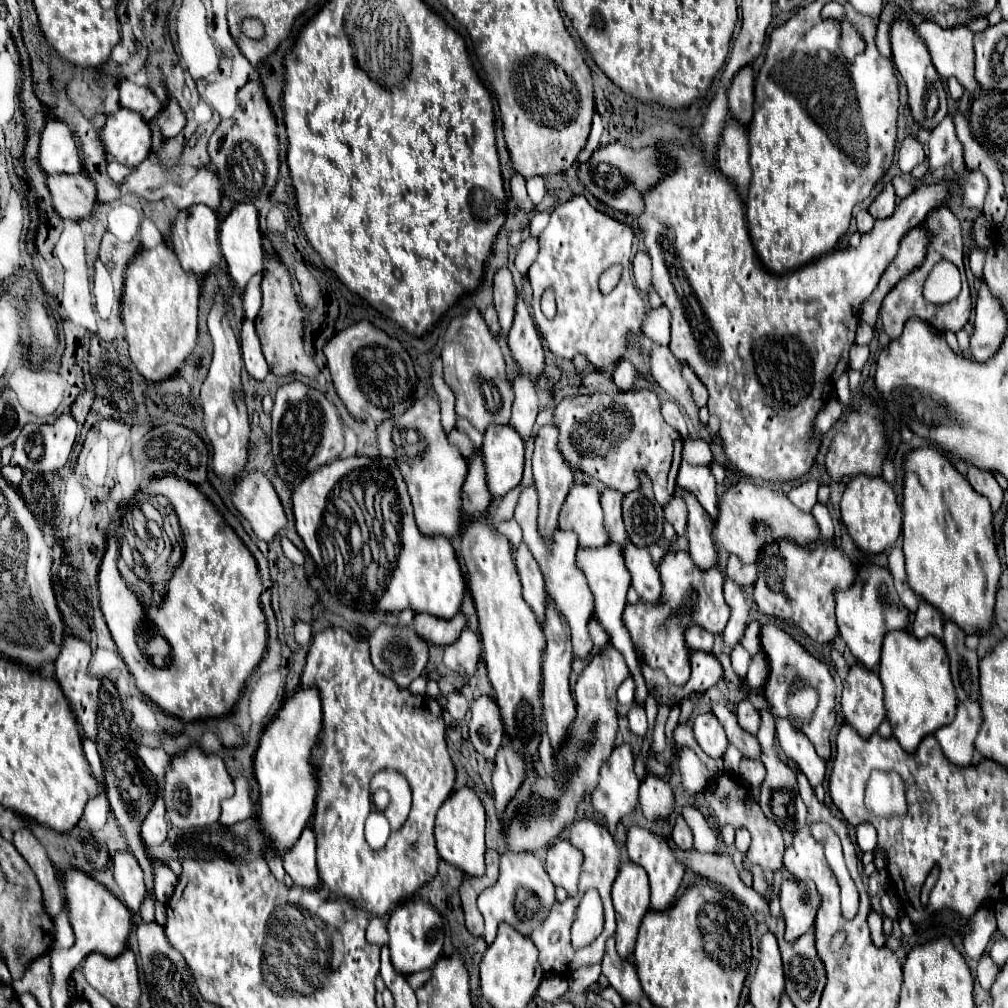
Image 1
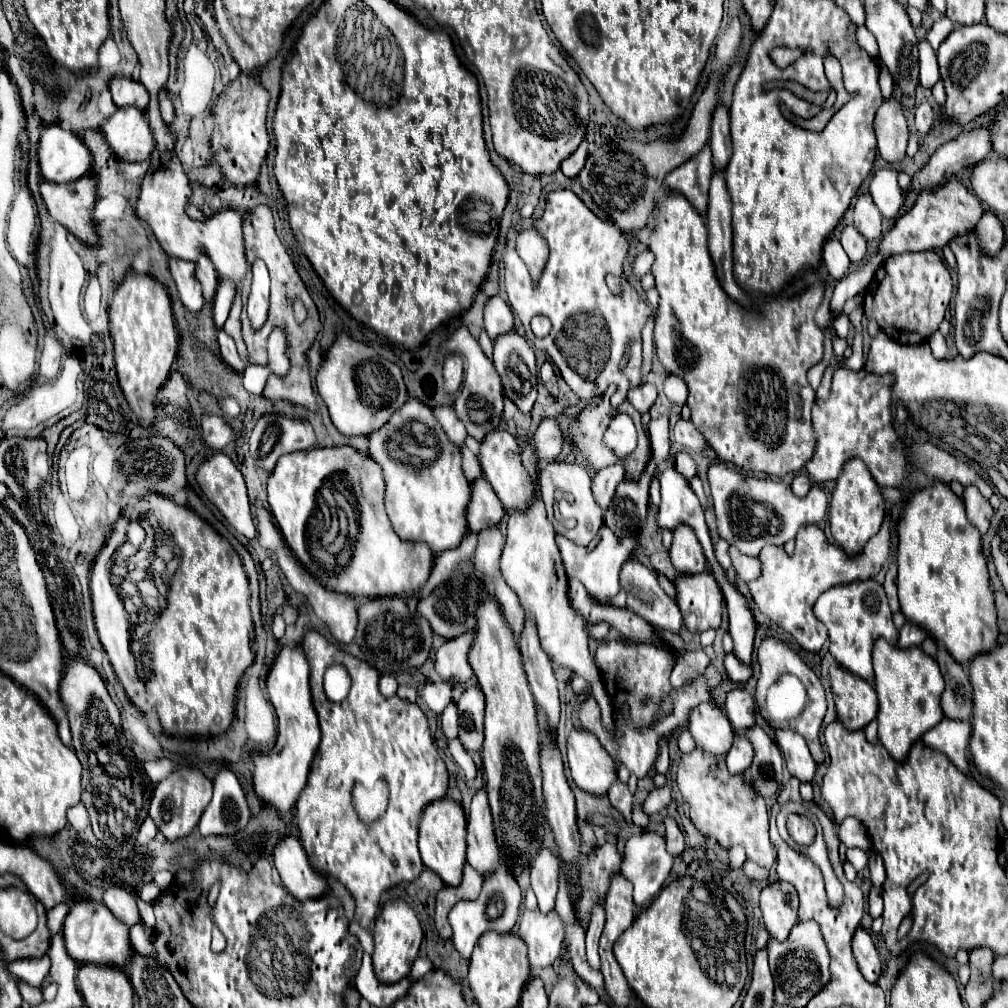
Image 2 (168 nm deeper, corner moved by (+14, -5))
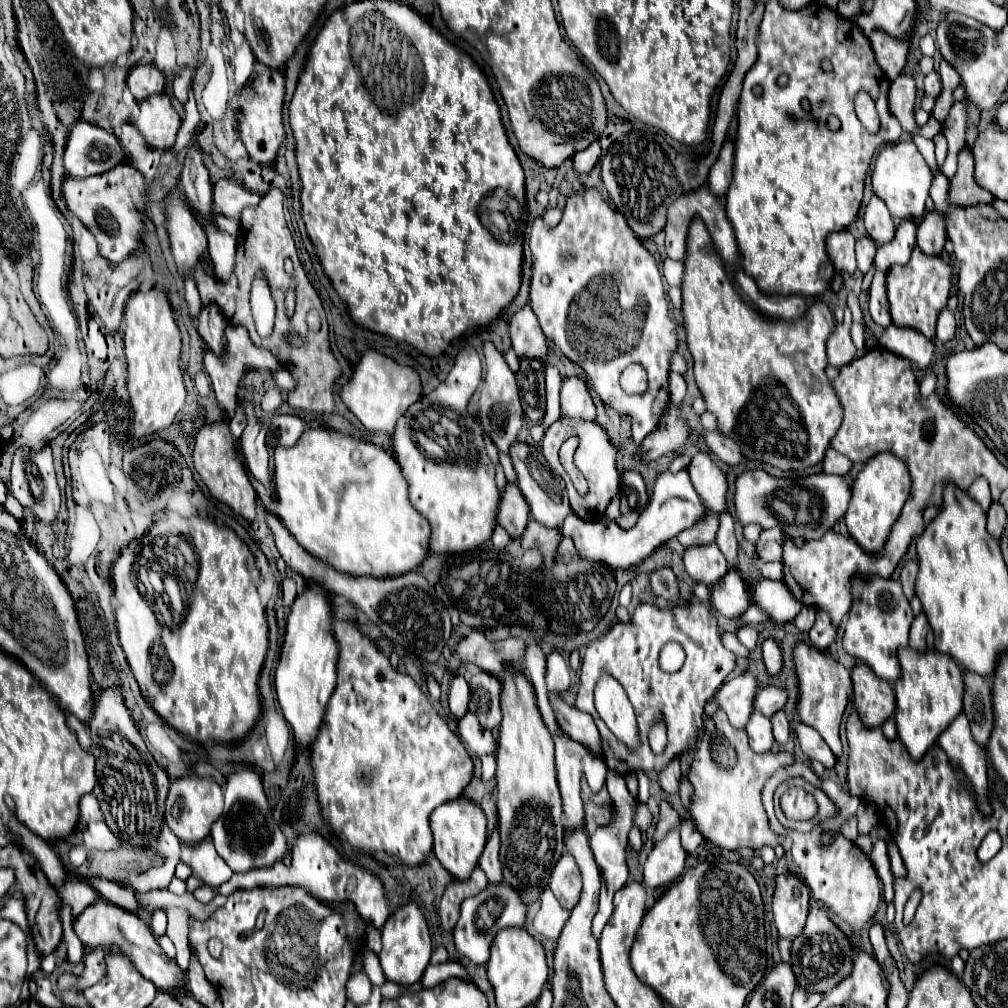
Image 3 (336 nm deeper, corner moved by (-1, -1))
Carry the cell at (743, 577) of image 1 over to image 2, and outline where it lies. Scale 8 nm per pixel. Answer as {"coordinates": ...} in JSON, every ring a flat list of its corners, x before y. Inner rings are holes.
{"coordinates":[[733,546,729,548,729,556,731,556,731,562,733,562,735,574,741,578,741,582,755,580,755,578,757,578,757,572,761,572,757,558,745,556,745,554,741,554,737,548,733,548]]}

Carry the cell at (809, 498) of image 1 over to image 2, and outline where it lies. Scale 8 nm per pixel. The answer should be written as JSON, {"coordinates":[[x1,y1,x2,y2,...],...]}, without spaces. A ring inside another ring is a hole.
{"coordinates":[[797,474,795,480,791,482,791,490,795,496,805,496,811,488,811,480,805,476,805,474]]}

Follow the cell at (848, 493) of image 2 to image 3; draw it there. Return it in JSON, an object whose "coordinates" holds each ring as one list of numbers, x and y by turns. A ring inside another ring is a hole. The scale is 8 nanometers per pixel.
{"coordinates":[[880,452,872,456,866,466,858,472,854,486,852,486,852,498,848,504,848,510,844,514,846,528,850,536,866,550,866,552,882,552,888,534,898,520,902,506,910,494,912,478,908,474,908,468,904,462,900,462,898,456,890,452]]}

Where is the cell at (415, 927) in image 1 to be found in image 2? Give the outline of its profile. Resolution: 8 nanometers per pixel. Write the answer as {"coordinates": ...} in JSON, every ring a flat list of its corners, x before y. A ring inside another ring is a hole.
{"coordinates":[[405,900,387,904,375,920,373,938,375,938,375,952,373,952,375,976,385,984,395,984,395,982,407,978,409,970,419,954,421,942,423,942,423,928,421,928,413,908]]}

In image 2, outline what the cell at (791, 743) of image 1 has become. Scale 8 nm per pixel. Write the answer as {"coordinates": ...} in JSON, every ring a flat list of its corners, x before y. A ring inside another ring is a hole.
{"coordinates":[[777,728,773,730,775,740,781,748,781,756,785,760,785,766,791,776,795,776,799,782,811,782,815,774,815,760,809,754,809,748,801,736,797,736,793,730]]}

